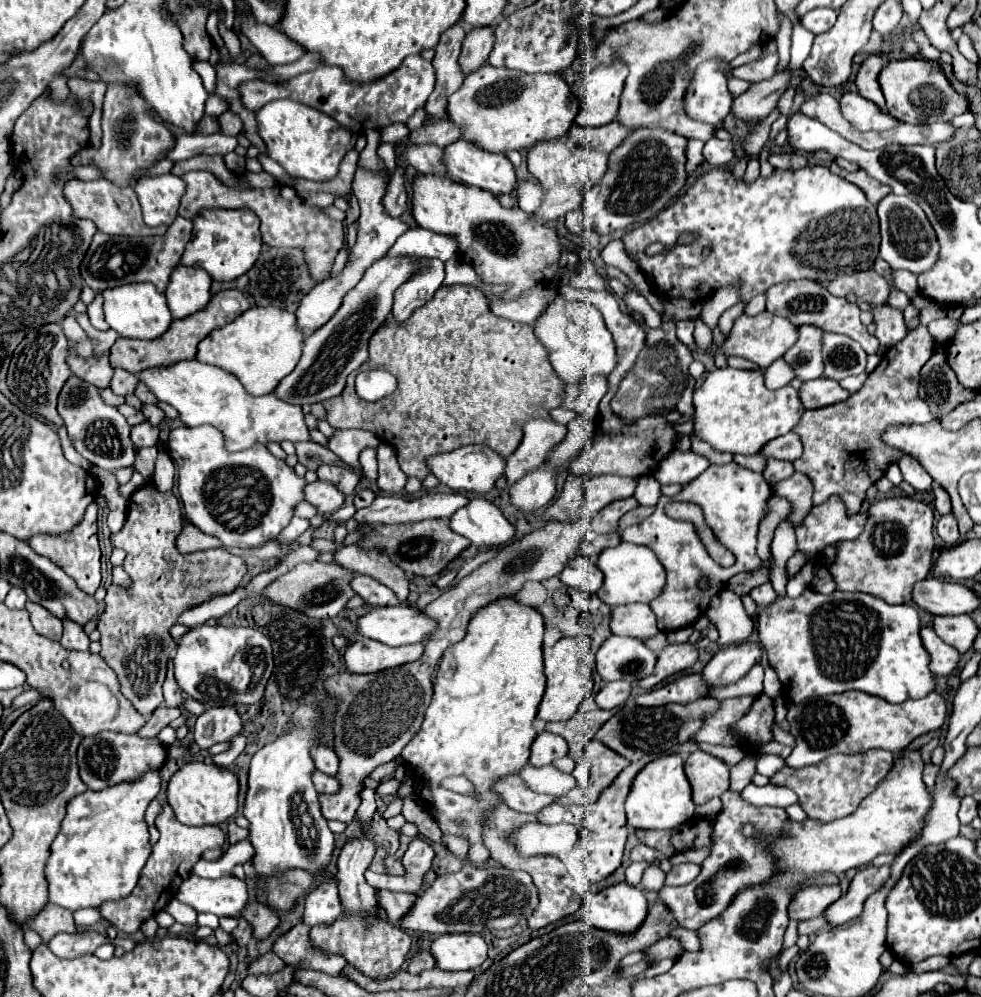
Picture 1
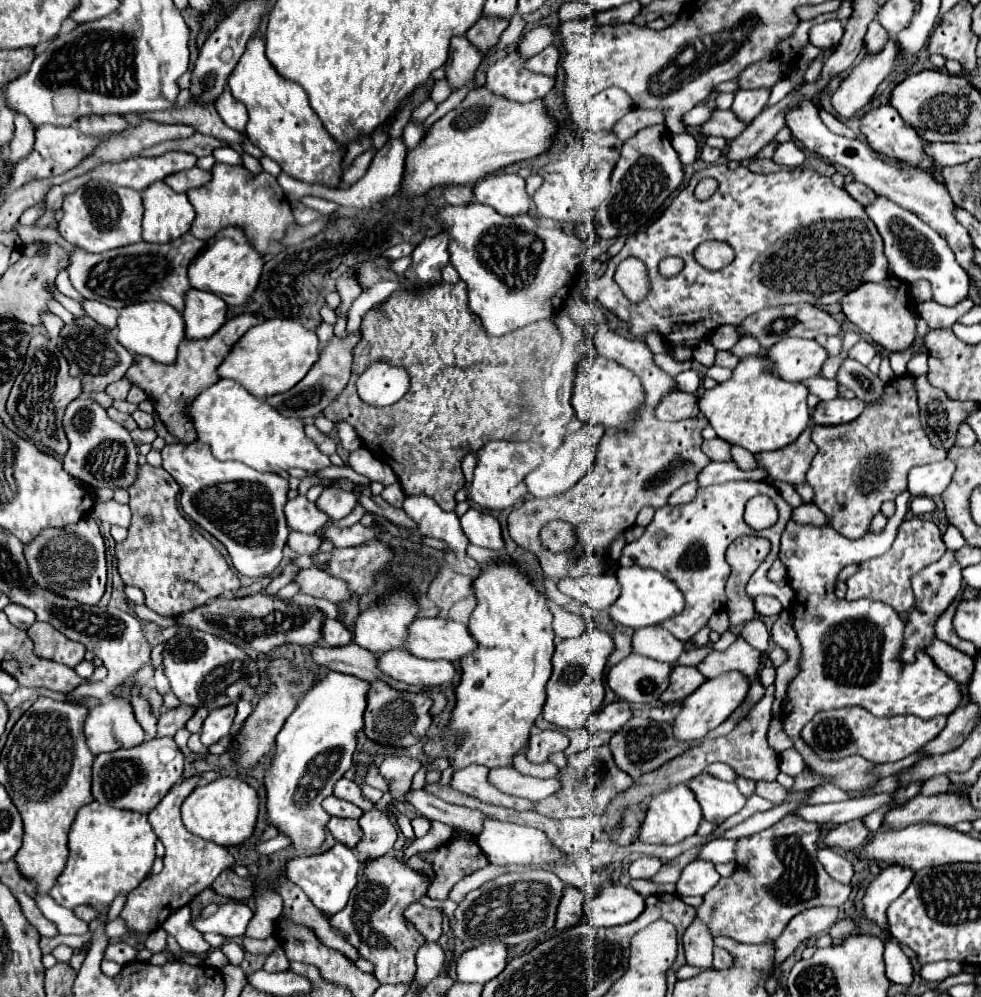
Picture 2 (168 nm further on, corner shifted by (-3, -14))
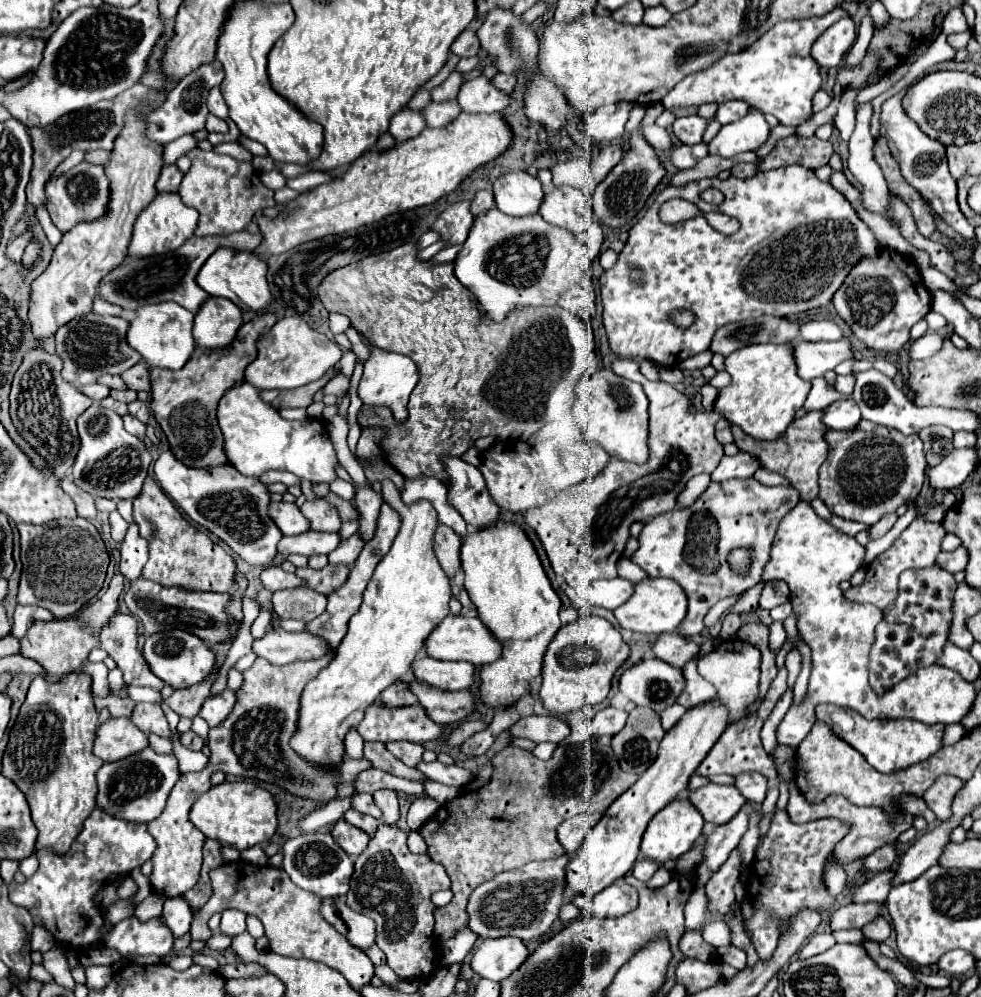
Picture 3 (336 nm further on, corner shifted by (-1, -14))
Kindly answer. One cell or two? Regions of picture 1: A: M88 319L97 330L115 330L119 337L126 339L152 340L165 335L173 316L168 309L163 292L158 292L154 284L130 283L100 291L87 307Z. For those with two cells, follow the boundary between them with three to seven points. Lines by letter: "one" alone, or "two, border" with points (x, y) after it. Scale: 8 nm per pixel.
A: two, border (97, 294), (102, 299), (102, 311), (105, 322), (110, 327)

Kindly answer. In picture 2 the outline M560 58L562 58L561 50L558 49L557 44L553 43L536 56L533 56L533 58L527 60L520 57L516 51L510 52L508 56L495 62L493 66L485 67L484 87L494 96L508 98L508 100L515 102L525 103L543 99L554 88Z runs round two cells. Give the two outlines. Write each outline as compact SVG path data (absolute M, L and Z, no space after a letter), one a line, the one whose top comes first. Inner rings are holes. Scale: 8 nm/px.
M552 43L533 58L527 59L525 68L535 74L555 77L558 65L560 65L560 58L562 58L561 50L558 49L557 44Z
M515 52L485 67L485 89L494 96L515 102L543 99L556 83L555 77L535 74L525 68L526 60Z

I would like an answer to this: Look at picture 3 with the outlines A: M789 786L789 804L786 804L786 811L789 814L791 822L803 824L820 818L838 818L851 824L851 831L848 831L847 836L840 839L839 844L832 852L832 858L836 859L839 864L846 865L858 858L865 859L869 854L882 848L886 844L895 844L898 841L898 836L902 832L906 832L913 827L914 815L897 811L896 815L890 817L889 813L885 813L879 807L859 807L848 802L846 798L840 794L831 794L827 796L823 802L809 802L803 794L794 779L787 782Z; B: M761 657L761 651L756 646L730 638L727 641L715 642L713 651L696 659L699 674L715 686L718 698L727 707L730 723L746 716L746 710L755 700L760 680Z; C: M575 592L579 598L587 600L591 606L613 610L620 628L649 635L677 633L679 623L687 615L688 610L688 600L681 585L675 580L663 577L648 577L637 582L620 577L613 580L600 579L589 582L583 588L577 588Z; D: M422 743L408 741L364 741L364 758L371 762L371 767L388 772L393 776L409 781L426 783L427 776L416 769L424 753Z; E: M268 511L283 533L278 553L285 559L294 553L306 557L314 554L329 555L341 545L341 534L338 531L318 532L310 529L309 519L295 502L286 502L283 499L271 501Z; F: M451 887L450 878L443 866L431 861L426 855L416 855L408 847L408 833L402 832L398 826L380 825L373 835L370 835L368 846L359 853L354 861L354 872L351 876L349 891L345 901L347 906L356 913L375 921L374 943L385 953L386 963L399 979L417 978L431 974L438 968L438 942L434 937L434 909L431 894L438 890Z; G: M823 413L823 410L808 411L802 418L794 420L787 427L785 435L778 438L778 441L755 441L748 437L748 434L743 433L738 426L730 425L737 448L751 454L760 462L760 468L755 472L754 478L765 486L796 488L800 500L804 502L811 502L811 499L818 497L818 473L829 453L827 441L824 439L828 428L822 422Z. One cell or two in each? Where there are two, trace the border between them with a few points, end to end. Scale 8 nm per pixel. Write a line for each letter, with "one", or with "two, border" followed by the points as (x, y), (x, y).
A: one
B: one
C: two, border (634, 582), (630, 595), (613, 610)
D: two, border (385, 743), (386, 749), (404, 765), (415, 768)
E: two, border (310, 529), (296, 534), (283, 537)
F: one
G: two, border (760, 467), (780, 473), (791, 486)

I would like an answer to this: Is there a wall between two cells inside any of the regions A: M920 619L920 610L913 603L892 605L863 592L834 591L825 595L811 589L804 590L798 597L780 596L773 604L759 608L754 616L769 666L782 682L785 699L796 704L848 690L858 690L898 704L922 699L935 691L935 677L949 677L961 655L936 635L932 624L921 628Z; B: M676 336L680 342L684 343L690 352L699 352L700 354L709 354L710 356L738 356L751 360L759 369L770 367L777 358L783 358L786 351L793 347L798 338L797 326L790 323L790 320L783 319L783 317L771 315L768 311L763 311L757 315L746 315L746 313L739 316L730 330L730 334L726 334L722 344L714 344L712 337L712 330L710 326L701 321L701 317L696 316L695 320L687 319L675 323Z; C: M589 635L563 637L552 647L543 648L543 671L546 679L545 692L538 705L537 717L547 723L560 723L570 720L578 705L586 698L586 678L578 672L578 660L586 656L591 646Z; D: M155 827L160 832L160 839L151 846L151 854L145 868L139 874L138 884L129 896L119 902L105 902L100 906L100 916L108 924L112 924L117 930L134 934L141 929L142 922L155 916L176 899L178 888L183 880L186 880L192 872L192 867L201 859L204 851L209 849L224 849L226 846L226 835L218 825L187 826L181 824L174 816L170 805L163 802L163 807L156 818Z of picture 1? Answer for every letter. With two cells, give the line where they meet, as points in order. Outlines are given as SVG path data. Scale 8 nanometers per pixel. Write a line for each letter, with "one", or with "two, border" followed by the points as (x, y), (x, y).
A: two, border (921, 628), (918, 632), (920, 641), (929, 658), (928, 667), (934, 677)
B: two, border (695, 320), (695, 329), (693, 331), (695, 343), (701, 348), (708, 348), (712, 342)
C: one
D: one

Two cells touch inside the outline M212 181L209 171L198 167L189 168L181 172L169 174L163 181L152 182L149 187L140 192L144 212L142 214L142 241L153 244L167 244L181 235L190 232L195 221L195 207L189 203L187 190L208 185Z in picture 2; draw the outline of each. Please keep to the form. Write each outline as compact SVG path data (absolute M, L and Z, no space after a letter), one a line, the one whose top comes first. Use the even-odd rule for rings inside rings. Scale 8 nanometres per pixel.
M198 167L189 168L181 172L169 174L163 179L163 182L171 189L180 193L186 193L187 190L199 188L208 185L212 181L212 175L209 171L199 169Z
M152 182L140 192L142 214L142 241L167 244L190 232L195 221L195 207L186 193L180 193L165 182Z

